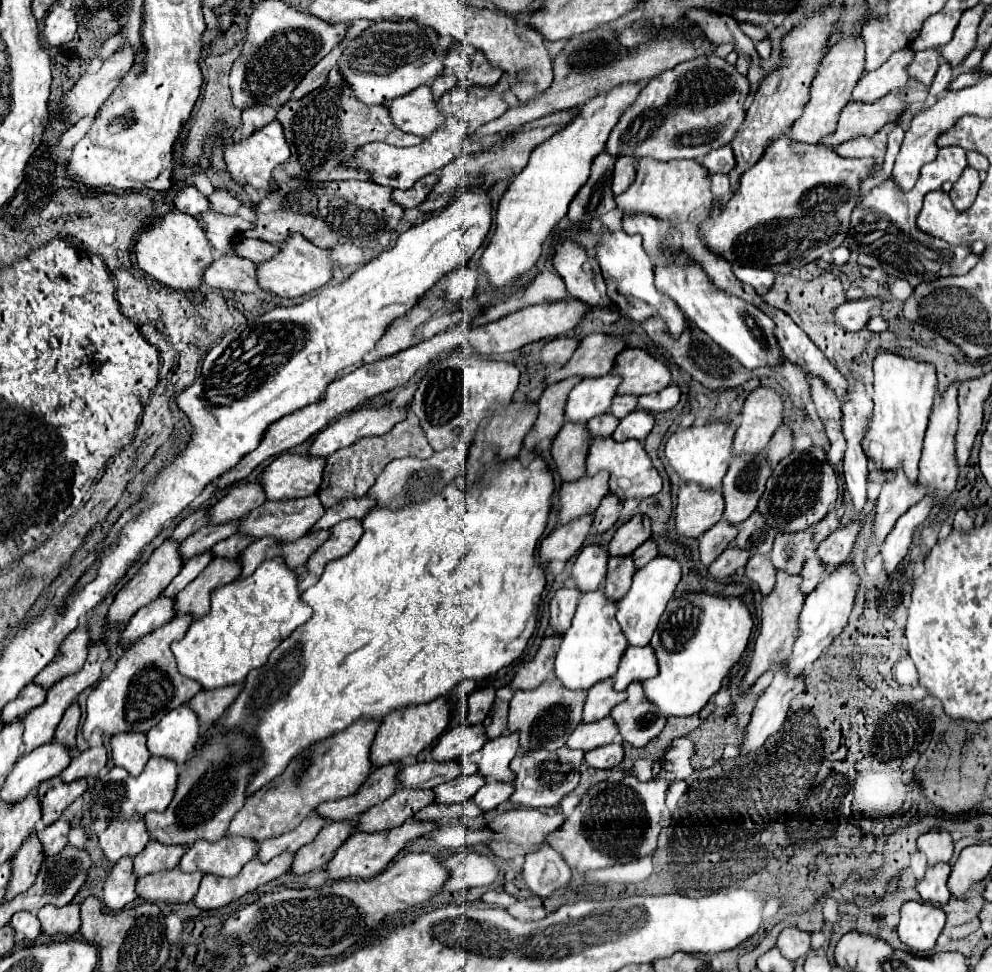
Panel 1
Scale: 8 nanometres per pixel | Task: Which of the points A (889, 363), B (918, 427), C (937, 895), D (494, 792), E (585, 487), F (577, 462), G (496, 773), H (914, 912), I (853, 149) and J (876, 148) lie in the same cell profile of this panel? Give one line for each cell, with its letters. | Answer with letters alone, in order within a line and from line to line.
A B
C
D
E
F
G
H
I J

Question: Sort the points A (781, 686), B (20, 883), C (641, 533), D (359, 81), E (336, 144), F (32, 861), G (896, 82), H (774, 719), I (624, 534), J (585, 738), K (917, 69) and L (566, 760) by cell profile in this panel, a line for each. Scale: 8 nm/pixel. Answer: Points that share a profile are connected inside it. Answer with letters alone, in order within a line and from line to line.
A H
B F
C I
D
E
G
J
K
L

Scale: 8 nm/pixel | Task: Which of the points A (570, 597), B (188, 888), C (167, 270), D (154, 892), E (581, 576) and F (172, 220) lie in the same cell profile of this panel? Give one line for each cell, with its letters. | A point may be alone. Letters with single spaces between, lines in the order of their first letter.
A
B D
C F
E

